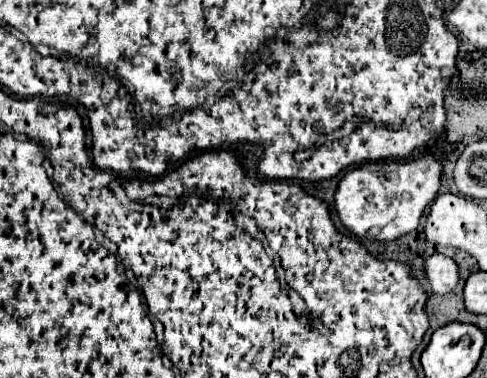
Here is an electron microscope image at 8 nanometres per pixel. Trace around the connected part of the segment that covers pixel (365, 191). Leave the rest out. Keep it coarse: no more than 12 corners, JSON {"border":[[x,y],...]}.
{"border":[[433,155],[365,163],[335,193],[359,239],[417,229],[441,187]]}

